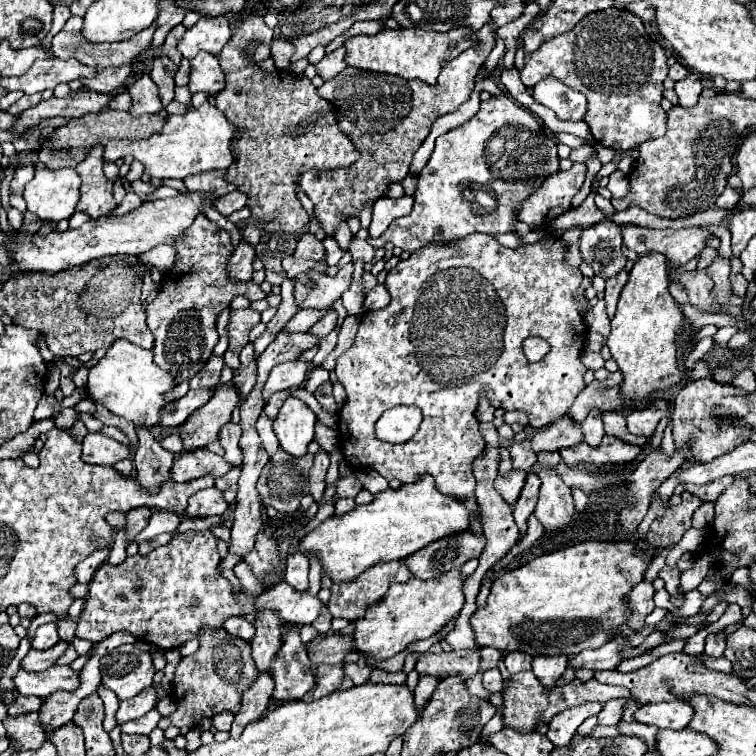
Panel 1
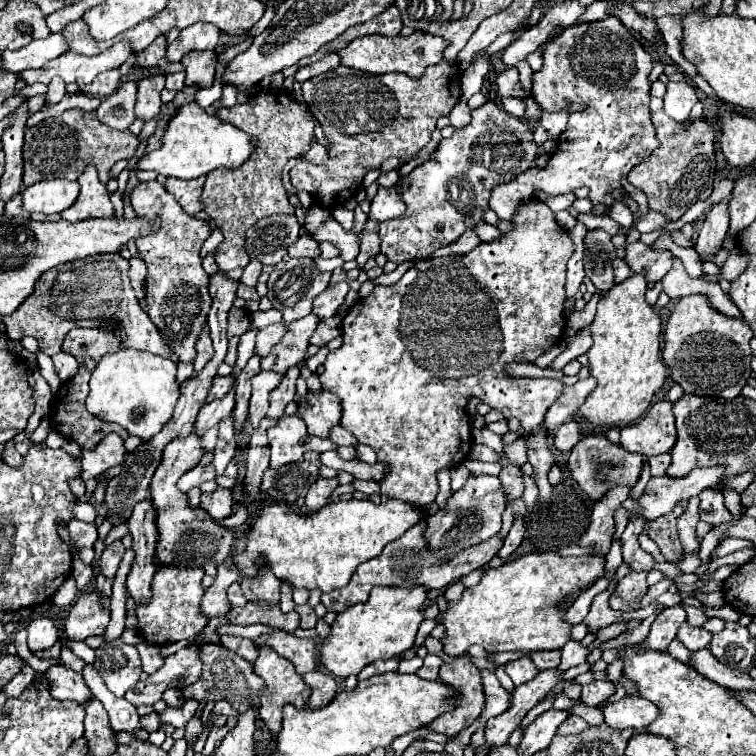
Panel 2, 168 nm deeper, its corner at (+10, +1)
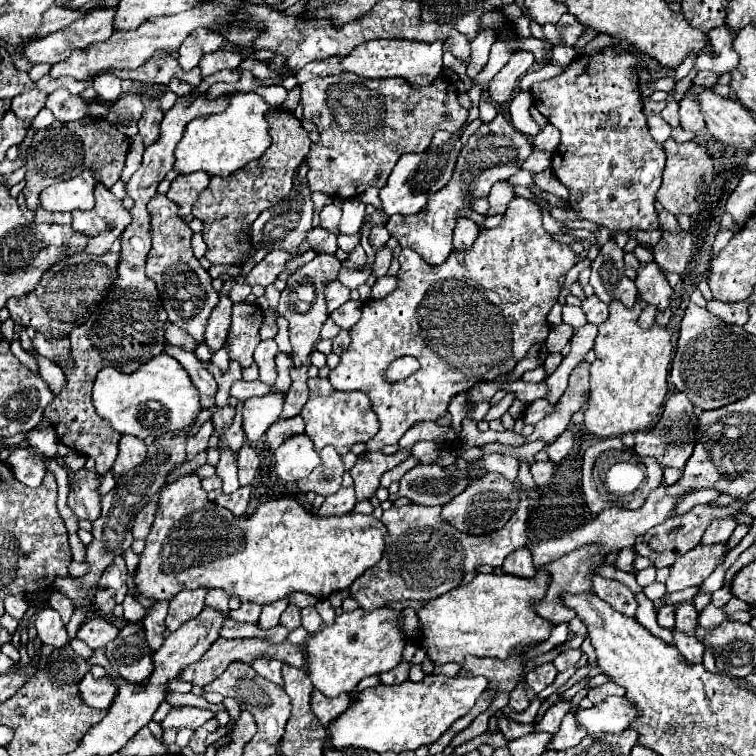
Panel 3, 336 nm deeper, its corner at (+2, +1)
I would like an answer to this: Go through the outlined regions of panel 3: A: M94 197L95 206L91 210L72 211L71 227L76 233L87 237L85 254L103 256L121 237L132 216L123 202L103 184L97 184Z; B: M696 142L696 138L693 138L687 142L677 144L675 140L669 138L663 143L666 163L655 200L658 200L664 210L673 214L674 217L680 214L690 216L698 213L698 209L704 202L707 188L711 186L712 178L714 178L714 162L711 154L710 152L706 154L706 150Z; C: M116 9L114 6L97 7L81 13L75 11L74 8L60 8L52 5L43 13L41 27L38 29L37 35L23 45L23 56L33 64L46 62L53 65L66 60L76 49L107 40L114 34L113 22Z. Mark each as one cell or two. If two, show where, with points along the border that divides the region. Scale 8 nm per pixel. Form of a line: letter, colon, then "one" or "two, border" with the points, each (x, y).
A: one
B: one
C: two, border (83, 14), (75, 18), (68, 25), (31, 40)

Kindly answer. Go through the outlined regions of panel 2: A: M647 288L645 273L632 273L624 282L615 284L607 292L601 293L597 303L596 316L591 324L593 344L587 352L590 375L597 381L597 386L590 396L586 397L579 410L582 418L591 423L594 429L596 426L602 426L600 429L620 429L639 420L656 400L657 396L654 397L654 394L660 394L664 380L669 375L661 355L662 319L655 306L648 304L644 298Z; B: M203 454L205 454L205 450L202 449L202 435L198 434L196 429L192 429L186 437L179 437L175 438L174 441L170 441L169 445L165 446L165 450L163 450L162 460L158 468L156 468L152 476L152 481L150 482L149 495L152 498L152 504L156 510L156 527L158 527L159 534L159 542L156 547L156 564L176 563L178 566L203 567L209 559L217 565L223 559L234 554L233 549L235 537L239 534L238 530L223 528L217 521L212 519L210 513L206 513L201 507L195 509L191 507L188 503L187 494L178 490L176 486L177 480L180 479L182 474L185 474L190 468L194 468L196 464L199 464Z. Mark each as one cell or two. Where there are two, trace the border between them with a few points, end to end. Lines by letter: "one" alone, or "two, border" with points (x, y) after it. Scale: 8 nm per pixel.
A: one
B: one

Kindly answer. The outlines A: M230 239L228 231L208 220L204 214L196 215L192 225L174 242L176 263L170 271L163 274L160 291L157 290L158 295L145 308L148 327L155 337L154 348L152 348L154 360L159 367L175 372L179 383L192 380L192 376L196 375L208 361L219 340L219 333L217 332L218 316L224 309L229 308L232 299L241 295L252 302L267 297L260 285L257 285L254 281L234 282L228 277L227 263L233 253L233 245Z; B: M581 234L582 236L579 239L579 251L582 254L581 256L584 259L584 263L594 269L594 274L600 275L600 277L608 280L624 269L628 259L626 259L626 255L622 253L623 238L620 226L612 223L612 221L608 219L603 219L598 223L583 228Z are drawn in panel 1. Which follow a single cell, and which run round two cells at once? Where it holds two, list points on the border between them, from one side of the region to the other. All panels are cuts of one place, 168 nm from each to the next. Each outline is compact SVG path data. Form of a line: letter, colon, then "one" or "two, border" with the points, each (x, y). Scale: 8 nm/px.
A: one
B: one

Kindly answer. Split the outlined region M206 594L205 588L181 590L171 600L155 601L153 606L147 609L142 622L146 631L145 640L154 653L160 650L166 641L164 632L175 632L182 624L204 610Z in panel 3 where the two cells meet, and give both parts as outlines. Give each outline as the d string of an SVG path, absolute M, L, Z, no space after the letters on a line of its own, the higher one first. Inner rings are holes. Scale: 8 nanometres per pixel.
M205 588L185 589L171 598L165 621L167 631L173 633L182 624L198 616L204 610L206 594L207 589Z
M155 601L153 606L147 609L146 617L143 618L145 628L145 640L147 640L151 650L157 652L166 641L164 632L167 631L165 621L168 615L169 601Z

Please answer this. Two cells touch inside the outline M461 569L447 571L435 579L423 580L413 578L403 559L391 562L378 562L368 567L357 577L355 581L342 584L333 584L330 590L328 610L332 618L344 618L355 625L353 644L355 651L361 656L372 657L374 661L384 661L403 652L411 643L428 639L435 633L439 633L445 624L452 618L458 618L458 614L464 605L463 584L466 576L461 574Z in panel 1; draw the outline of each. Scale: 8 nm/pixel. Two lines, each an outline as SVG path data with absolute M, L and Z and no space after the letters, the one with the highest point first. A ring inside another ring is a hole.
M398 559L391 562L378 562L372 567L368 567L357 577L355 581L342 584L333 584L330 590L330 601L328 610L332 618L344 618L350 622L358 619L363 615L363 611L368 605L373 605L380 601L388 592L388 588L392 583L404 583L408 579L413 578L413 573L410 572L403 559Z
M461 569L447 571L435 579L410 578L404 583L392 583L385 596L363 611L353 621L353 644L361 656L384 661L403 652L411 643L428 639L439 633L445 624L458 614L464 605L463 584L466 576Z

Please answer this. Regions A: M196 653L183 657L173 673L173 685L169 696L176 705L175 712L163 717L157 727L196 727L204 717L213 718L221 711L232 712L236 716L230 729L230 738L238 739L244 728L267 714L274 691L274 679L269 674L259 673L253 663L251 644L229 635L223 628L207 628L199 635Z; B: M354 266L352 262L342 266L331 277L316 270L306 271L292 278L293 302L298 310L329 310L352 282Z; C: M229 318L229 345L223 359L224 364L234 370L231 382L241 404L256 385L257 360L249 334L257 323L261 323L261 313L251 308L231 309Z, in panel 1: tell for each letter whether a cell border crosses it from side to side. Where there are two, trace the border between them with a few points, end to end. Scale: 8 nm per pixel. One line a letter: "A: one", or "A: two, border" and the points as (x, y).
A: two, border (260, 673), (242, 694), (240, 708), (234, 713)
B: one
C: two, border (249, 342), (241, 349), (238, 356), (240, 364), (234, 370)

